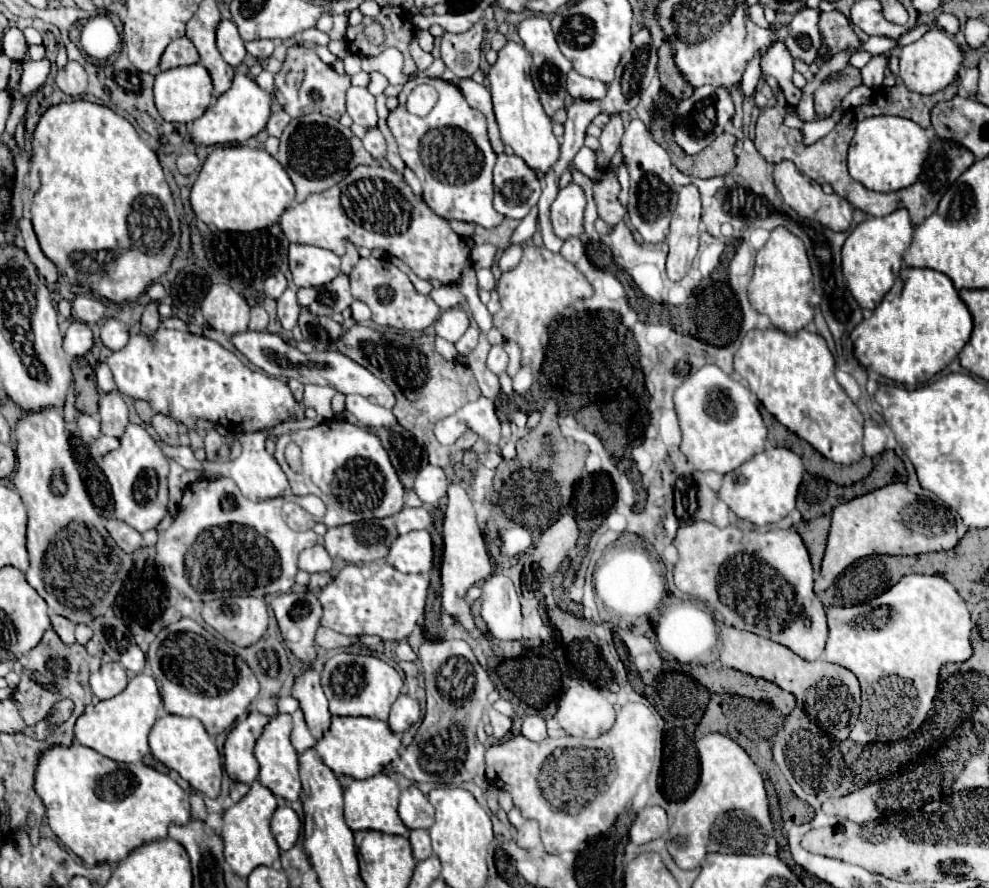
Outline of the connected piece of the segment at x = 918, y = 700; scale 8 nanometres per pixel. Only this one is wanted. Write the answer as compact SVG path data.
M905 575L897 585L893 585L889 591L885 591L883 595L875 597L869 603L863 605L853 605L853 607L829 607L827 609L827 619L829 619L829 639L827 639L827 649L825 649L825 659L831 663L837 663L841 667L847 667L849 671L853 671L861 683L861 713L859 713L859 721L853 727L849 739L857 741L857 743L891 743L891 741L899 741L903 737L907 737L909 733L913 733L927 717L929 709L933 707L933 699L937 695L937 685L939 685L939 669L941 665L949 663L949 661L967 661L973 655L973 647L971 647L971 629L973 629L973 621L971 621L971 611L965 603L965 599L959 595L959 591L943 577L943 575Z

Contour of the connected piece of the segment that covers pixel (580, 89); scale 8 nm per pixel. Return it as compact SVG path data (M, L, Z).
M573 69L567 73L567 91L575 99L599 99L605 95L605 89L607 85L597 79L583 77Z

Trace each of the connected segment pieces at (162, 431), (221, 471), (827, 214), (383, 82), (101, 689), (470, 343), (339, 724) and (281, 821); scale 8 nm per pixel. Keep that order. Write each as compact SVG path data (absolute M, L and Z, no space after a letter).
M155 415L153 417L153 427L155 431L159 433L159 437L169 443L169 445L179 445L179 435L177 435L177 423L171 419L171 417L165 417L165 415Z
M255 431L255 433L239 433L237 439L243 445L243 453L233 459L233 461L223 461L223 463L205 463L205 477L231 477L237 487L241 489L241 493L251 499L271 499L271 497L279 497L279 495L289 495L291 487L287 483L287 477L283 473L283 469L279 467L279 463L275 461L275 457L271 457L265 451L265 439L267 439L267 431Z
M791 161L777 163L775 171L773 171L773 179L775 179L775 185L779 185L779 193L781 193L783 201L791 209L795 209L801 217L815 219L815 221L819 221L821 225L825 225L833 231L845 231L851 225L851 217L853 217L851 203L847 199L839 197L839 195L825 195L821 185L817 185L813 179L807 179L807 175L803 175L795 167L795 163L791 163Z
M371 73L371 81L369 81L369 93L373 93L373 95L381 95L385 89L387 89L387 85L389 85L389 81L387 81L387 77L385 75L381 75L381 73Z
M103 663L99 671L91 673L89 683L95 697L111 699L125 689L127 673L119 663Z
M471 321L467 333L455 343L459 355L467 355L469 351L473 351L477 347L477 341L479 341L479 325L475 321Z
M333 717L331 727L321 741L315 743L315 751L327 767L337 775L347 775L353 779L367 779L379 775L385 765L399 759L401 737L391 731L387 721L371 717Z
M279 805L271 819L271 831L283 851L287 851L295 845L295 841L299 837L299 829L301 829L301 821L299 821L297 813L289 805Z

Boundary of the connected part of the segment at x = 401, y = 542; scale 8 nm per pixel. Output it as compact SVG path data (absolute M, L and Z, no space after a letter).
M421 529L411 531L407 535L399 535L391 545L387 557L379 559L379 563L389 563L405 575L427 575L430 583L430 571L440 570L442 554L443 544L433 541L431 543L431 535Z

